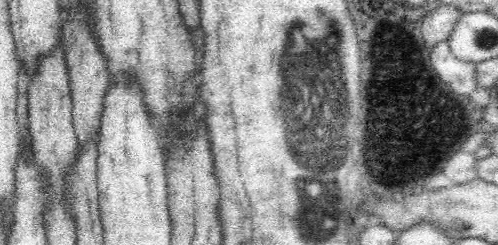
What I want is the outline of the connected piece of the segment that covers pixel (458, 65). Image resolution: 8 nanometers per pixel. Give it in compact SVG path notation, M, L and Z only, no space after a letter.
M447 39L432 49L432 65L440 79L458 95L471 95L478 87L474 63L462 61L452 55Z

